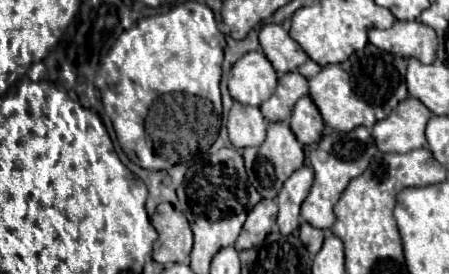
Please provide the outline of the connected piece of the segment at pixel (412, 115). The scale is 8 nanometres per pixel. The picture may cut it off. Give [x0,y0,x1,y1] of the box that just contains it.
[371,97,429,153]

